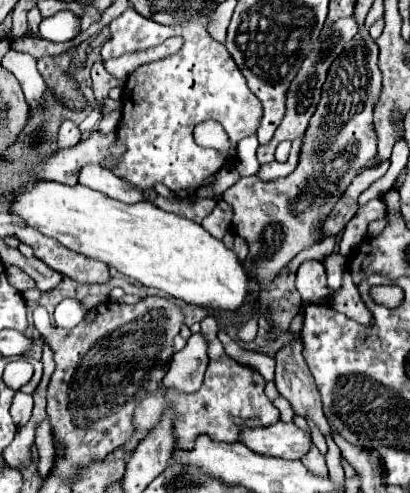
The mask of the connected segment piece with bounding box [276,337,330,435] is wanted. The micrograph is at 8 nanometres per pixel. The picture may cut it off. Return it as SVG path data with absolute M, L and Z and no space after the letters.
M296 337L292 345L276 353L276 389L292 403L294 413L310 417L324 435L330 433L330 425L318 397L318 387L314 385L314 377L302 357L302 345Z

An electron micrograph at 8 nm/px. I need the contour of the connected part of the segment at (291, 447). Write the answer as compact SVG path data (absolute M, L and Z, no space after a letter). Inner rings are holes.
M278 421L270 427L242 429L244 445L260 455L272 455L282 459L302 459L310 451L310 435L294 423Z

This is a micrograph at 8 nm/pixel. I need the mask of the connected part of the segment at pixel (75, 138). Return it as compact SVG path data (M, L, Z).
M66 121L62 127L60 127L60 137L58 137L58 147L64 149L64 147L72 147L80 141L80 131L78 127L72 123L72 121Z

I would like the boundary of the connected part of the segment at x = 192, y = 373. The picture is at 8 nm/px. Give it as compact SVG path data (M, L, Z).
M194 333L186 347L172 355L170 369L162 381L164 387L176 387L182 393L194 393L202 387L204 371L208 367L208 343L202 333Z

